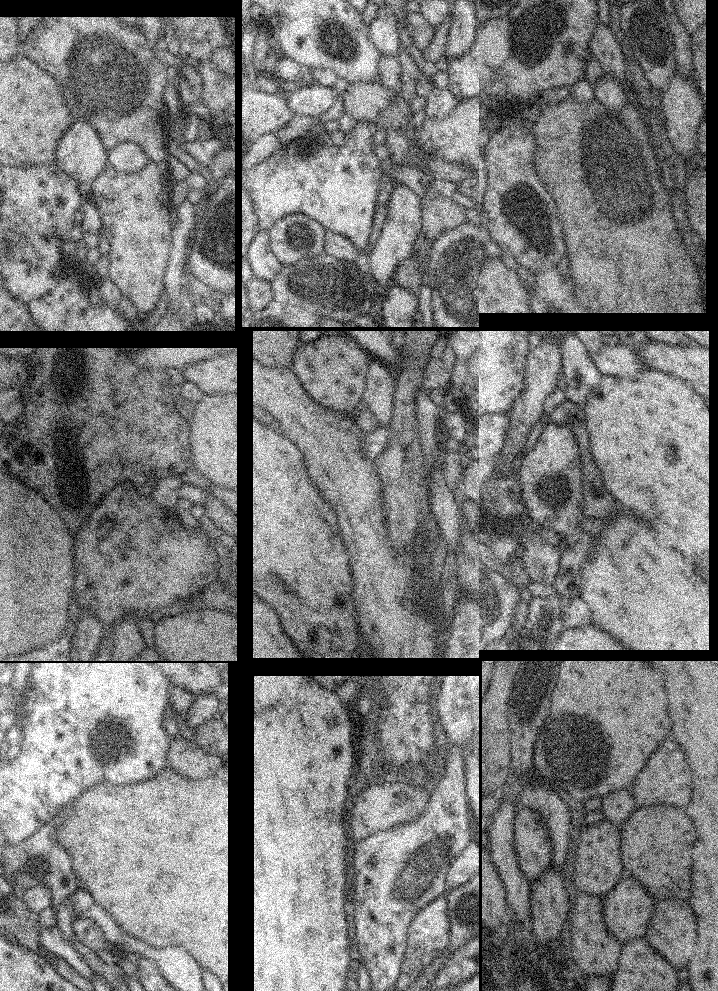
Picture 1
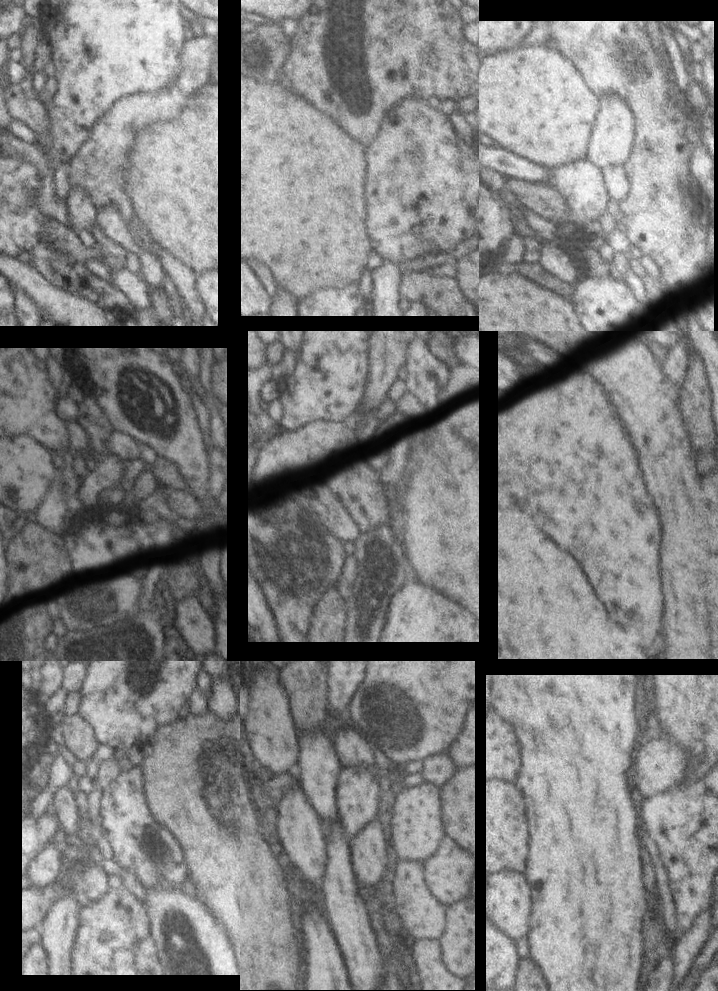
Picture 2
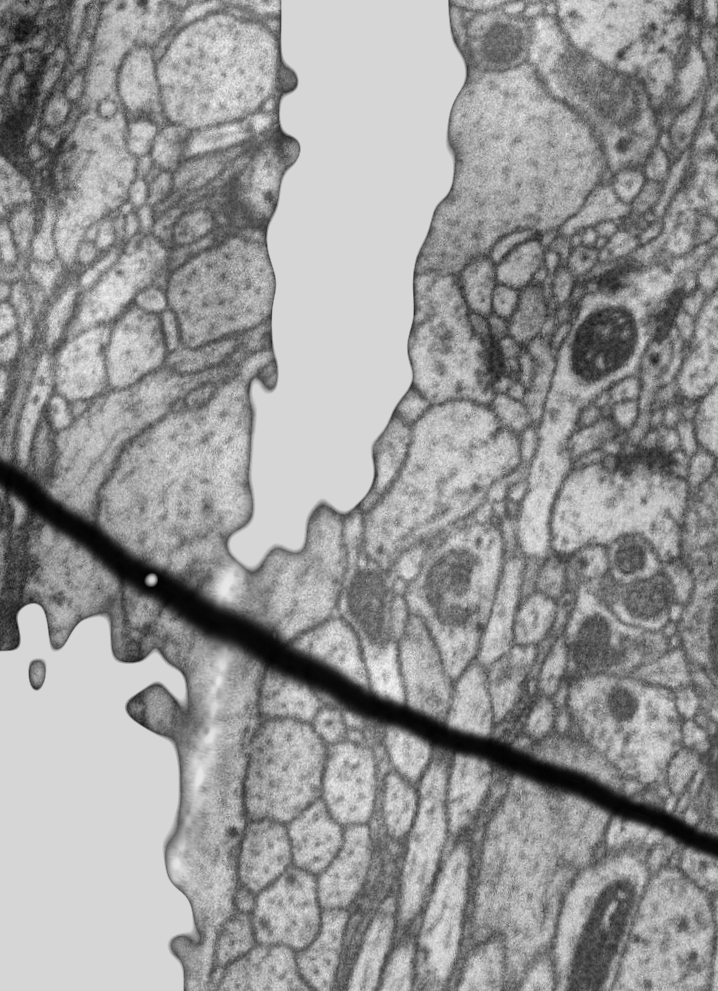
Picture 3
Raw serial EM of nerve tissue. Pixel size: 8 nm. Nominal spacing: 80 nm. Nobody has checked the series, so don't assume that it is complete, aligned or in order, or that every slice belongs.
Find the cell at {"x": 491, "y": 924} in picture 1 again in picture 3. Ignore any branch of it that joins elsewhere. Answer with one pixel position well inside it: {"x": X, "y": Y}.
{"x": 471, "y": 769}

